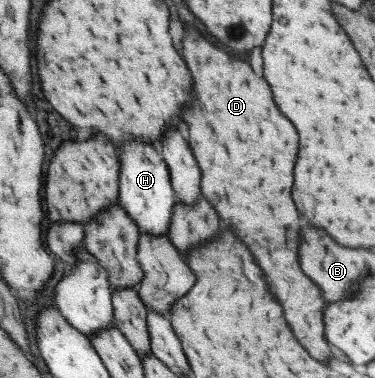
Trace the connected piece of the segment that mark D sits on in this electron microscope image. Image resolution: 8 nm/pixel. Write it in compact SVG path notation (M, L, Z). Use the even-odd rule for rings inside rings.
M187 28L185 34L183 60L187 62L195 82L195 102L189 106L189 110L185 110L183 118L189 124L189 144L201 173L200 194L217 211L220 223L225 222L231 230L235 230L241 242L255 256L255 262L267 276L267 282L273 284L269 286L269 292L283 306L285 320L291 326L299 344L303 344L303 348L307 348L307 352L315 360L327 362L327 358L331 356L331 348L323 336L323 306L327 305L327 301L321 296L321 290L301 272L297 260L299 212L295 210L295 204L291 200L293 166L297 160L299 146L297 132L293 124L275 106L269 84L263 78L255 76L247 62L231 58L229 54L217 50L193 28Z

